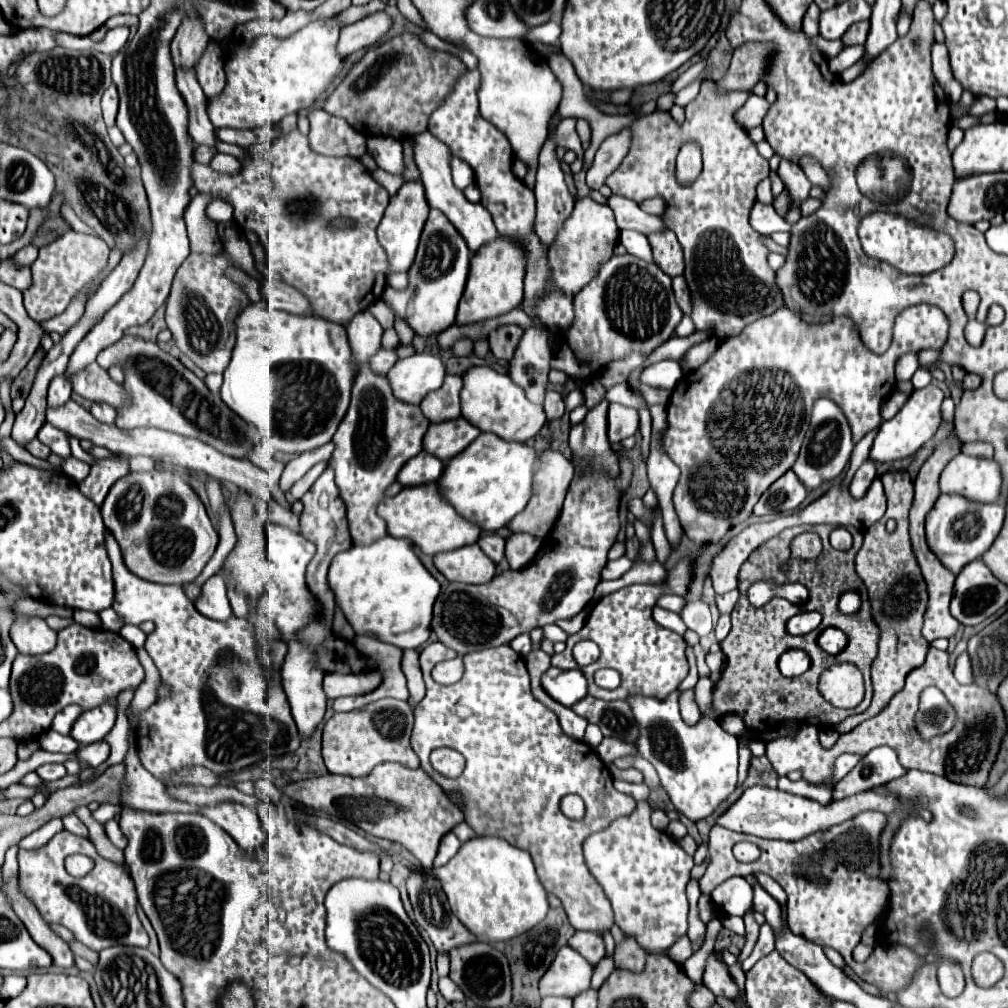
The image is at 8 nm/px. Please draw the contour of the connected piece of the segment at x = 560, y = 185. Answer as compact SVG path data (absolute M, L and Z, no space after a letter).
M558 111L552 115L552 121L548 123L550 131L548 131L548 139L542 145L540 151L540 165L538 165L538 175L536 175L536 187L534 187L534 195L536 195L536 221L534 221L534 229L536 235L540 237L540 243L546 247L552 247L552 241L556 241L556 233L560 231L560 225L564 225L564 221L568 219L568 213L572 213L574 209L574 197L568 191L568 185L564 181L564 173L560 169L560 159L556 157L556 141L554 141L554 131L560 123L560 115Z

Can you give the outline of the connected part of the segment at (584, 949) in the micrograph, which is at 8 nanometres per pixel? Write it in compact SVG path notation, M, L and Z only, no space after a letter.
M576 931L574 937L568 941L568 945L576 949L582 957L586 957L586 961L592 961L592 965L596 965L606 953L602 937L588 931Z

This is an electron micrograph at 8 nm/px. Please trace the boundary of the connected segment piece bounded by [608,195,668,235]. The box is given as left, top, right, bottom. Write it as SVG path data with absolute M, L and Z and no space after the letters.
M612 195L608 199L608 207L616 215L618 229L632 229L632 231L638 231L638 233L644 233L644 235L668 229L664 225L662 215L650 215L650 213L642 211L638 207L638 203L634 203L632 199L626 199L626 197L620 197L620 195Z

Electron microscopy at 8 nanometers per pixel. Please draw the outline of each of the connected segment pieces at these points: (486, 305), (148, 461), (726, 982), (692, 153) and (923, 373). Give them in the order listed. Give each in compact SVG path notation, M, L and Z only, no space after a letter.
M500 237L492 245L486 245L478 253L474 253L470 273L468 273L468 285L458 305L456 325L482 323L486 319L504 315L512 311L514 307L520 307L522 293L524 293L522 291L524 289L524 267L526 267L526 261L524 261L524 253L520 251L520 245L508 241L506 237Z
M132 457L130 459L130 471L150 471L156 465L152 457Z
M714 955L708 957L708 967L704 971L704 979L702 983L714 993L714 995L722 995L728 999L736 999L736 993L740 991L738 985L732 981L728 967L724 963L718 963L718 959Z
M688 143L680 149L678 161L676 161L676 179L680 185L690 185L702 169L702 157L700 157L700 147L696 143Z
M920 367L920 369L914 373L914 377L912 377L912 385L914 385L914 389L918 389L918 387L926 387L930 381L932 381L932 375L930 375L930 371L924 369L924 367Z

